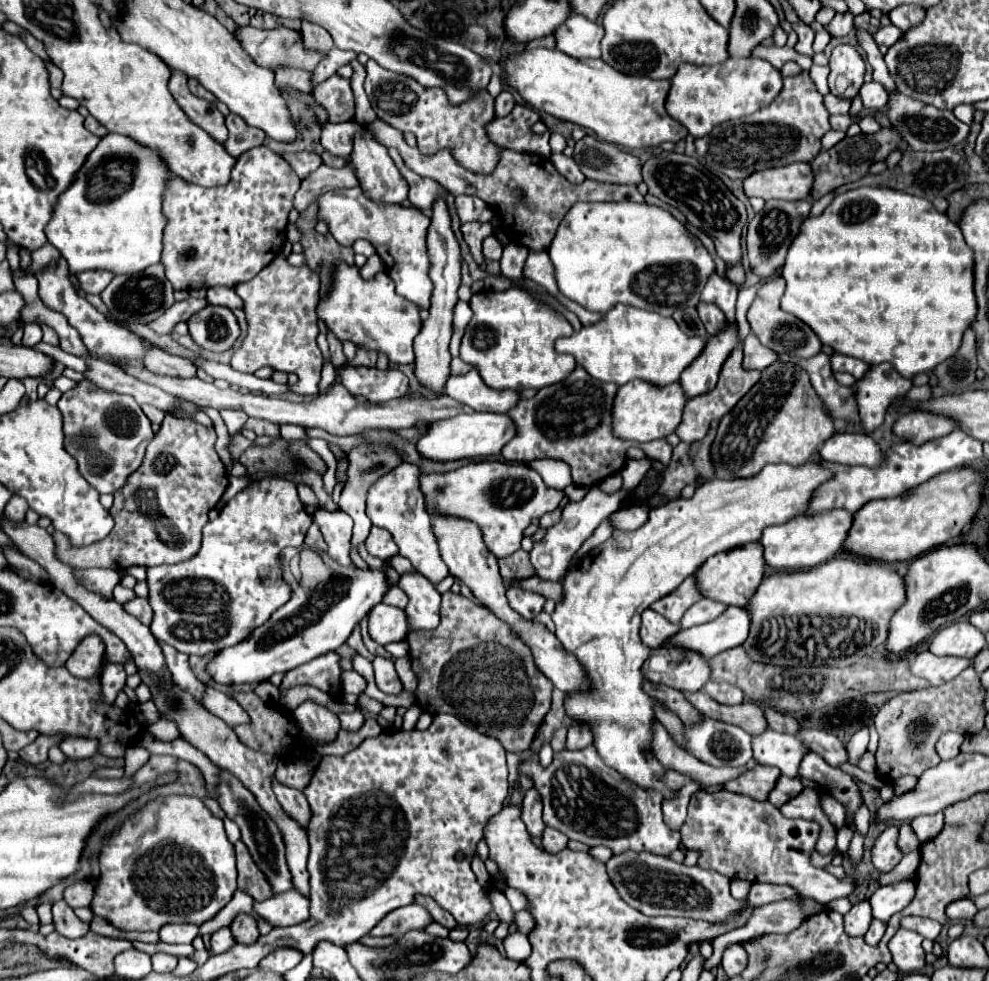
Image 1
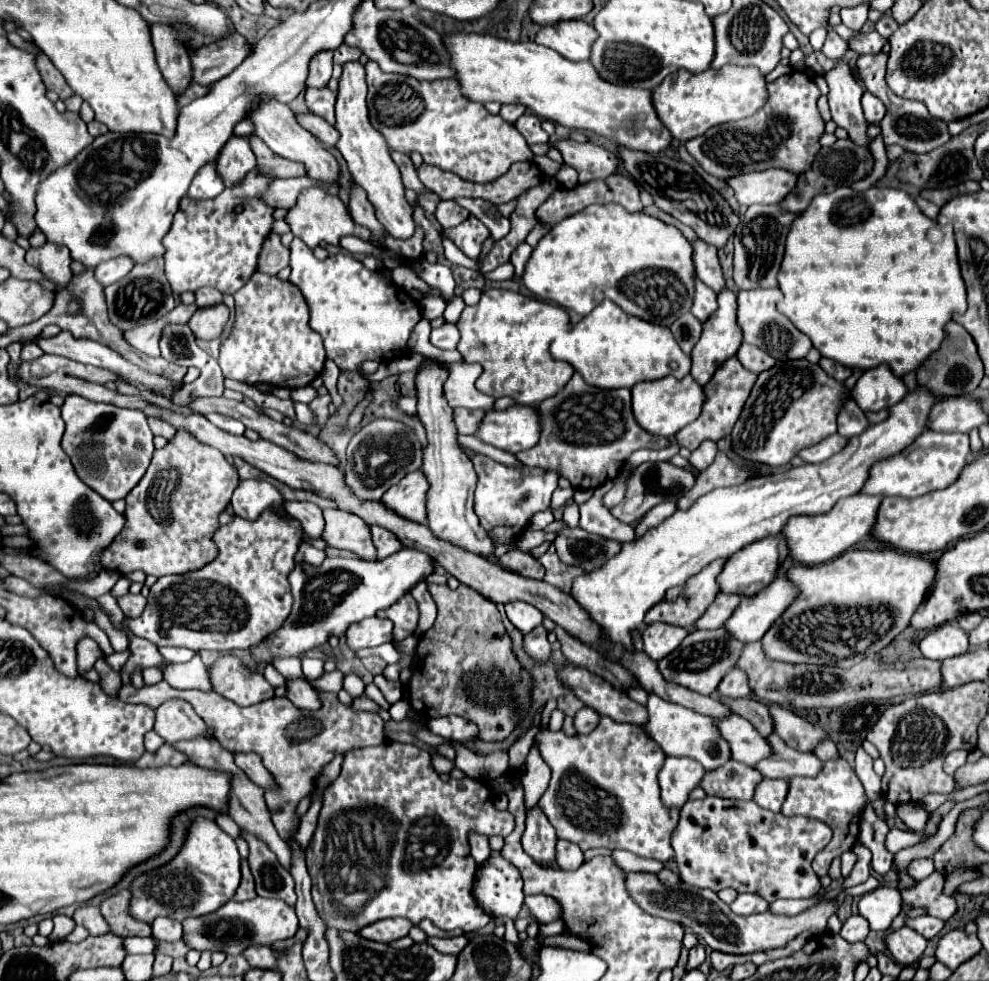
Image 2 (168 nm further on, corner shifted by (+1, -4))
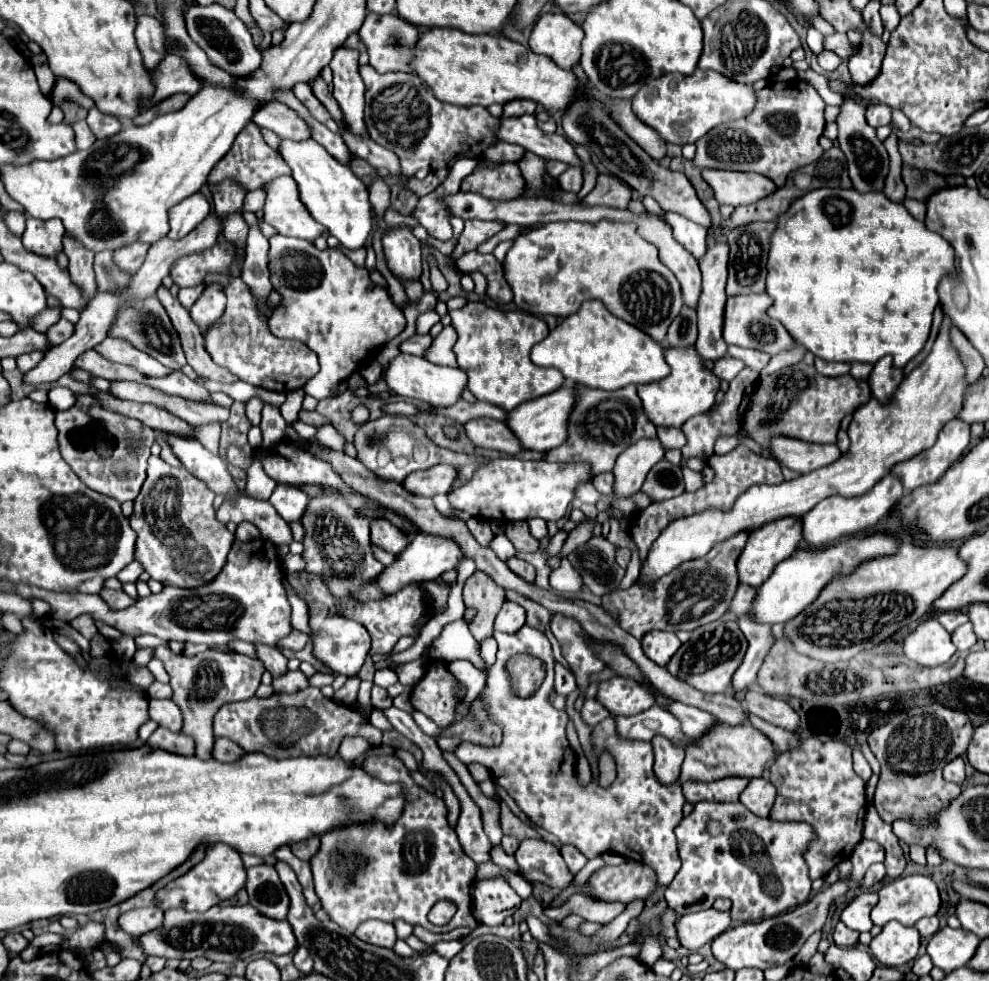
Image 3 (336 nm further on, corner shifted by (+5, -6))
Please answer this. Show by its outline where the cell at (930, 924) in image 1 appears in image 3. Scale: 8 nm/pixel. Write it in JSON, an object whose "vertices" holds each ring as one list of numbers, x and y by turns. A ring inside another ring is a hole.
{"vertices":[[924,917,914,927,918,929,918,933,922,937,930,937,930,935,934,935,938,931,938,917]]}

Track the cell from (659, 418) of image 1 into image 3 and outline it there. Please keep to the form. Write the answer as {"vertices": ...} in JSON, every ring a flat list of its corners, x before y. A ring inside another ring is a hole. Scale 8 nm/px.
{"vertices":[[666,347,666,361,672,367,672,373,660,381,638,385,638,397,642,399,642,409,650,423,656,427,682,427,690,417,710,411,720,383,718,377,704,367,704,361,694,347,688,347,688,351]]}

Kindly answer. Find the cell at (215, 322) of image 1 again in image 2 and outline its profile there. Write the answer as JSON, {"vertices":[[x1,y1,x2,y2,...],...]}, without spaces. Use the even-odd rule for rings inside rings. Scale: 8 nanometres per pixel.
{"vertices":[[220,303,208,309,198,309,190,317,188,325,198,339,214,339,214,337,220,337,226,321,228,321,228,307]]}

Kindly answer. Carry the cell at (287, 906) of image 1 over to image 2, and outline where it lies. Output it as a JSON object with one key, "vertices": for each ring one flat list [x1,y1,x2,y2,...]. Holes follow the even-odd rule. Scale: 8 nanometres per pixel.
{"vertices":[[256,897,250,901,228,901,214,913,204,917,186,917,184,925,184,945,196,951,222,951,226,955,242,955,244,949,252,945,268,945,276,941,284,941,296,935,298,931,298,917,294,907,286,905,278,899,264,899]]}

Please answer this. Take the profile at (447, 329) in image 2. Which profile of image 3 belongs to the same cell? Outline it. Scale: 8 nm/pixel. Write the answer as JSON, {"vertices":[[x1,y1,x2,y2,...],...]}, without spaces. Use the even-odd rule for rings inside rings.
{"vertices":[[412,335,410,339,406,339,400,345,402,353,410,353,410,355,424,355,428,351,428,347,432,345,432,335]]}

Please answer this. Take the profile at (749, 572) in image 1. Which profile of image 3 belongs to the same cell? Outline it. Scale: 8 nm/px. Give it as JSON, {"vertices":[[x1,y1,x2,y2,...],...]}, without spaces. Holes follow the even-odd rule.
{"vertices":[[780,519,768,527,760,527,760,531,752,531,746,541,744,551,740,553,740,557,736,561,740,583,750,585,750,587,760,587,764,583,764,579,768,579,772,575,776,565,782,563,784,559,788,559,796,551,800,539,802,539,800,519]]}

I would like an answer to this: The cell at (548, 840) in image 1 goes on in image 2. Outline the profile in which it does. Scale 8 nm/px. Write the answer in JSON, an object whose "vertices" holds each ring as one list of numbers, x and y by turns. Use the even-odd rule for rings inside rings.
{"vertices":[[560,839,556,847,556,865,564,871,574,871,580,863,584,863,584,853,570,841]]}

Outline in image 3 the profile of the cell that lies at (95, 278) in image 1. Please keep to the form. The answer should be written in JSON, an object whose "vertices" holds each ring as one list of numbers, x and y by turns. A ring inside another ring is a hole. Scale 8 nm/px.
{"vertices":[[130,243,128,247,122,247,120,251,114,251,114,263,118,265,120,271,124,271,128,275,134,275,146,259,148,247,150,245,146,245,146,243]]}

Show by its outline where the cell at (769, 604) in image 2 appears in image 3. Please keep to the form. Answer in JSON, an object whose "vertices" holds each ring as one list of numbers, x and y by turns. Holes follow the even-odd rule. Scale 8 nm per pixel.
{"vertices":[[876,533,870,537,850,537,824,551,796,551,792,557,788,557,774,569,774,573,766,579,762,587,756,589,756,597,752,601,748,617,752,617,756,623,768,623,768,625,786,623,788,619,794,619,804,607,808,607,812,599,816,599,820,587,824,587,824,583,828,583,830,577,852,571,864,559,890,555,894,551,896,551,896,539,884,533]]}

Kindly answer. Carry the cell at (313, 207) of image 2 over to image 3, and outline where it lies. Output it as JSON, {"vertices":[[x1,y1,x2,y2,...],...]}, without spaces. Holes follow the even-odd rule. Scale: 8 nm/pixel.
{"vertices":[[278,177,266,185,264,221,270,223,280,235,298,237,304,241,316,241,326,229,312,219,304,203,298,199,296,181,292,177]]}

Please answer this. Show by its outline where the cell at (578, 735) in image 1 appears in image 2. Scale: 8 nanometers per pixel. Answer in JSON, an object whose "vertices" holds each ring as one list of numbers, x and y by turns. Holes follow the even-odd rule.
{"vertices":[[582,707,582,709,574,715,574,727,576,727,576,731,578,731,580,735,590,733,592,729,596,729,598,721,600,721,600,715,598,715,594,709,590,709,590,707]]}

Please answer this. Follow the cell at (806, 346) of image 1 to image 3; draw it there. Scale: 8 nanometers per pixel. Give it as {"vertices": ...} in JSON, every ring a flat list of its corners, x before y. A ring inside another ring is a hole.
{"vertices":[[768,293,760,295,740,295,740,297,728,297,726,309,724,309,724,341,728,345,738,345,738,347,748,347,748,349,758,349,768,355,778,355,782,351,790,351,796,347,796,341,784,325,772,317,768,317,766,309,772,305,772,297]]}

